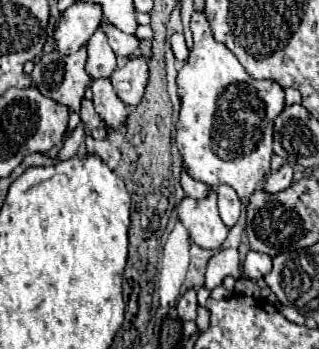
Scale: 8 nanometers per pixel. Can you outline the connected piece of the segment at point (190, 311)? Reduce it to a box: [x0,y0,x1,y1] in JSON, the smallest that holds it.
[177,291,197,321]

